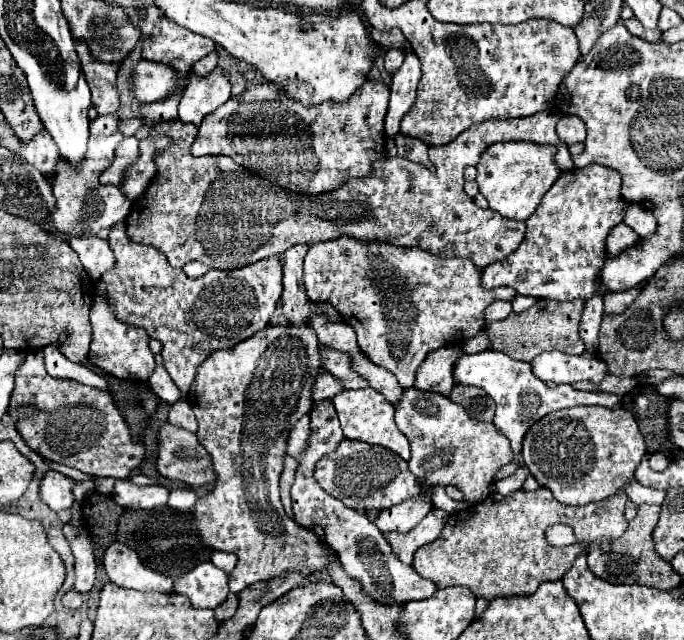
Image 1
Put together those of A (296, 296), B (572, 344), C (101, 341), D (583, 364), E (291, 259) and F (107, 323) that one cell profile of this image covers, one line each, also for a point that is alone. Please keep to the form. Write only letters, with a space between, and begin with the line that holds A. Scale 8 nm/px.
A E
B
C F
D

